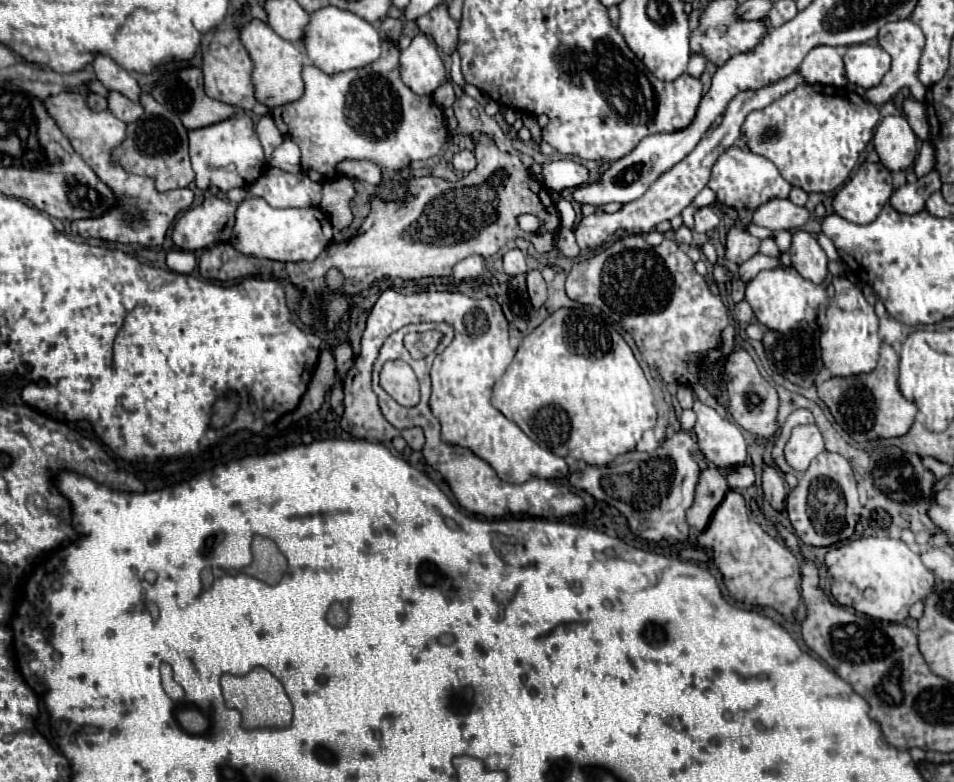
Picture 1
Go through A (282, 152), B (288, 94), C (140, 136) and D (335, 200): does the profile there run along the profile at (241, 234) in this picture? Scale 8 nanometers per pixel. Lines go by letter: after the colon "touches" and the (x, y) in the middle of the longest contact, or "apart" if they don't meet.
A: apart
B: apart
C: apart
D: touches (328, 217)

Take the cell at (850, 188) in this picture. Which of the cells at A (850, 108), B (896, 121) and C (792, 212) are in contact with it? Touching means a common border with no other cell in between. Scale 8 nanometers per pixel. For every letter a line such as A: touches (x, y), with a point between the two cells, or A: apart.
A: touches (848, 177)
B: touches (885, 167)
C: apart

